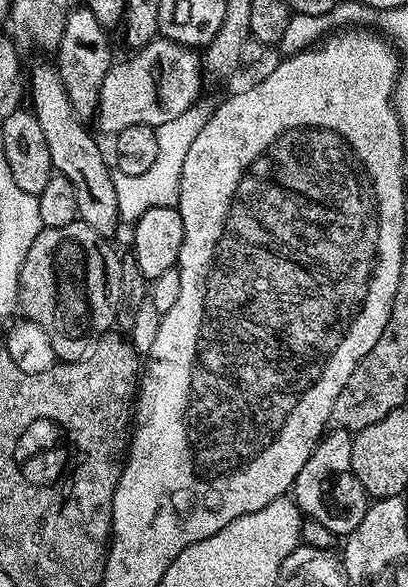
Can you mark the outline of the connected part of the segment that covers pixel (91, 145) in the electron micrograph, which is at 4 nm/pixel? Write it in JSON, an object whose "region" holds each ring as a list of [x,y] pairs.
{"region":[[[52,62],[37,63],[30,69],[29,95],[33,98],[33,115],[43,129],[43,137],[47,137],[47,149],[51,149],[54,172],[65,175],[67,181],[71,181],[77,219],[101,235],[112,236],[112,231],[119,227],[119,201],[115,198],[114,172],[107,162],[107,155],[101,152],[100,145],[89,136],[89,131],[85,128],[88,126],[77,116],[75,109],[71,109],[63,81]]]}

